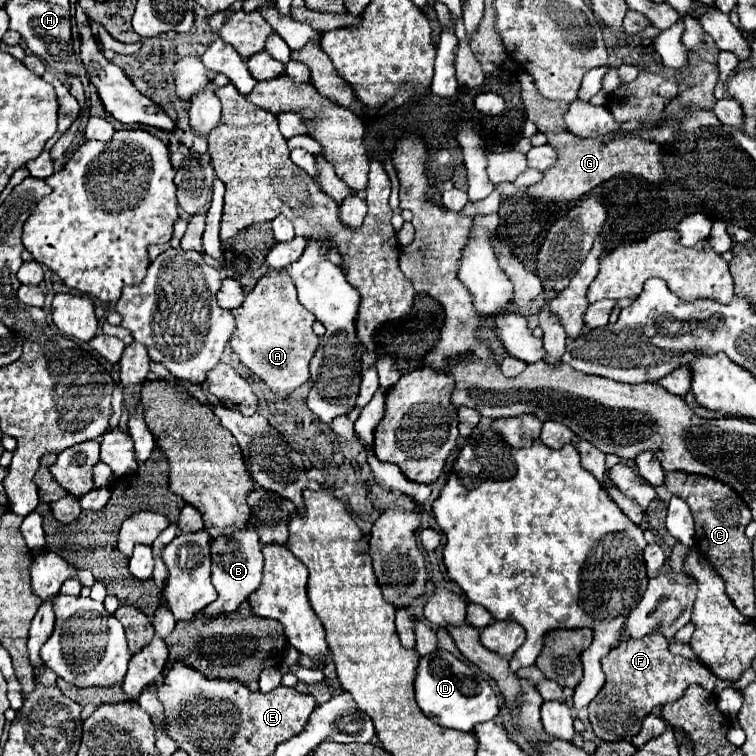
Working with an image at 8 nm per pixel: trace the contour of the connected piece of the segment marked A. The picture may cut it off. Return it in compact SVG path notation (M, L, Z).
M270 270L262 276L254 290L246 294L244 304L232 310L232 316L236 328L229 343L232 354L237 354L239 361L233 361L231 357L231 362L225 364L232 366L250 384L258 398L257 413L264 416L265 386L276 396L286 398L310 378L308 366L318 348L318 336L312 330L316 318L298 302L294 282L288 276L278 274L278 270Z

